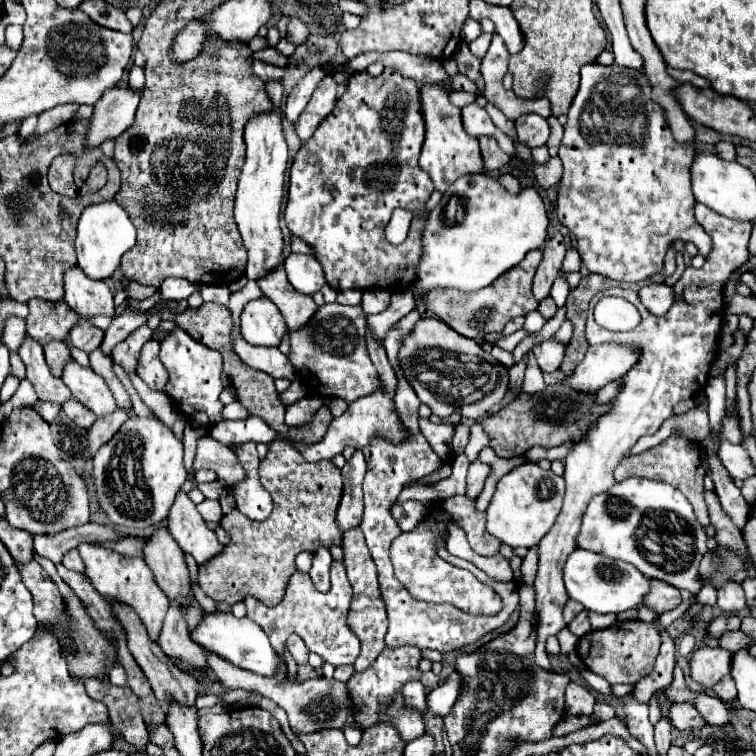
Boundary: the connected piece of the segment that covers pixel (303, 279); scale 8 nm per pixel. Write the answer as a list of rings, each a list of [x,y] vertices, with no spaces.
[[[289,255],[289,257],[291,263],[287,263],[285,259],[285,271],[289,283],[305,295],[313,295],[321,291],[325,285],[325,277],[319,261],[313,255]]]

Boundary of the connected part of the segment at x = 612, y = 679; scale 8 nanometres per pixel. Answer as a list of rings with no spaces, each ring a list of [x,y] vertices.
[[[625,621],[625,623],[615,623],[601,631],[589,631],[587,635],[581,637],[577,653],[589,671],[605,677],[611,685],[613,683],[635,685],[653,671],[655,659],[659,655],[659,645],[661,645],[659,633],[651,623]]]

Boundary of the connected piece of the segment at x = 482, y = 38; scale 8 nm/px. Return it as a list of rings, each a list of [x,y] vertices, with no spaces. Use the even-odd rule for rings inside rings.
[[[481,33],[475,41],[471,41],[471,43],[469,43],[469,49],[471,49],[471,53],[473,53],[475,57],[479,57],[479,59],[481,59],[481,57],[487,53],[489,43],[491,43],[491,35],[489,35],[489,33]]]

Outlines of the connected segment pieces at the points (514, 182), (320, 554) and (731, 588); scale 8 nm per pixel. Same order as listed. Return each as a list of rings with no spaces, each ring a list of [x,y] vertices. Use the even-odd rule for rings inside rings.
[[[501,173],[501,175],[499,175],[499,183],[501,183],[507,191],[511,191],[511,193],[519,193],[519,189],[521,189],[519,179],[517,179],[513,173]]]
[[[319,547],[315,551],[315,559],[313,559],[313,567],[309,571],[313,583],[319,587],[319,591],[327,591],[329,589],[329,569],[331,569],[331,553],[327,547]]]
[[[729,583],[725,587],[721,587],[717,591],[717,605],[719,609],[723,609],[725,613],[735,613],[735,611],[741,611],[743,607],[747,607],[747,601],[745,601],[745,593],[741,589],[739,583]]]

